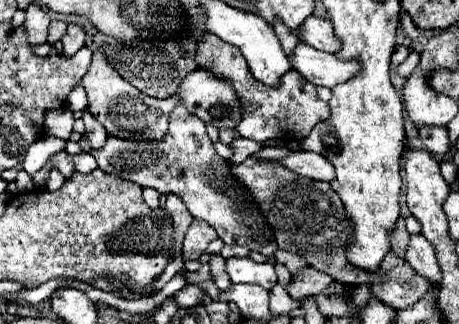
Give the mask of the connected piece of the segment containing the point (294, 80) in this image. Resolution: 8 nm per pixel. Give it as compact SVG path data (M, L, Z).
M206 32L198 40L194 60L200 70L212 72L212 76L226 80L234 88L234 92L240 100L240 108L242 108L242 116L236 126L236 132L242 138L256 140L256 142L264 142L270 138L284 140L284 142L302 140L304 136L308 136L308 132L312 132L316 122L326 120L330 116L330 106L318 98L316 86L308 84L308 80L304 80L304 76L300 76L300 72L288 70L280 78L278 86L262 84L260 80L256 80L252 76L242 52L236 46L230 46L224 40L220 40L212 32Z

